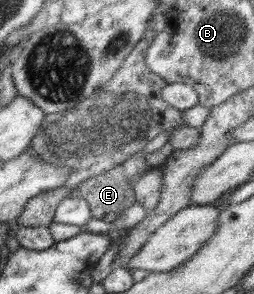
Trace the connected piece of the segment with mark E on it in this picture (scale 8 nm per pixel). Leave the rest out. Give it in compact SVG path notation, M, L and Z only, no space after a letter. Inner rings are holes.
M144 152L134 153L109 171L79 182L76 188L69 193L69 197L85 200L90 208L90 216L92 218L108 223L113 222L126 208L130 208L132 203L135 202L133 186L128 183L128 180L132 176L138 176L138 174L146 172L146 170L148 170L148 167L146 166L146 161L144 161Z

